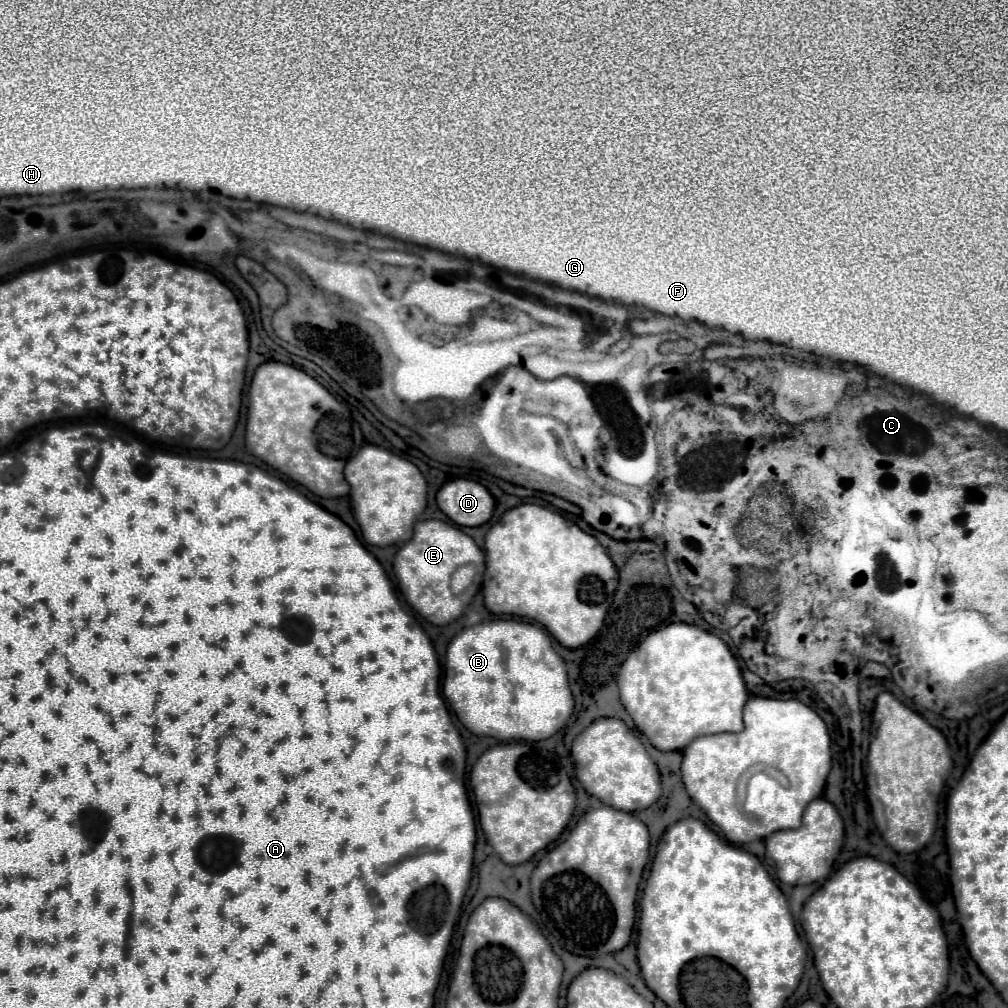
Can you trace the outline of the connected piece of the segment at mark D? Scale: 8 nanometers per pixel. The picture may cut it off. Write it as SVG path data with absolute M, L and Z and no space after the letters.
M454 479L436 493L440 511L456 525L478 527L484 525L494 511L494 499L486 487L470 479Z

